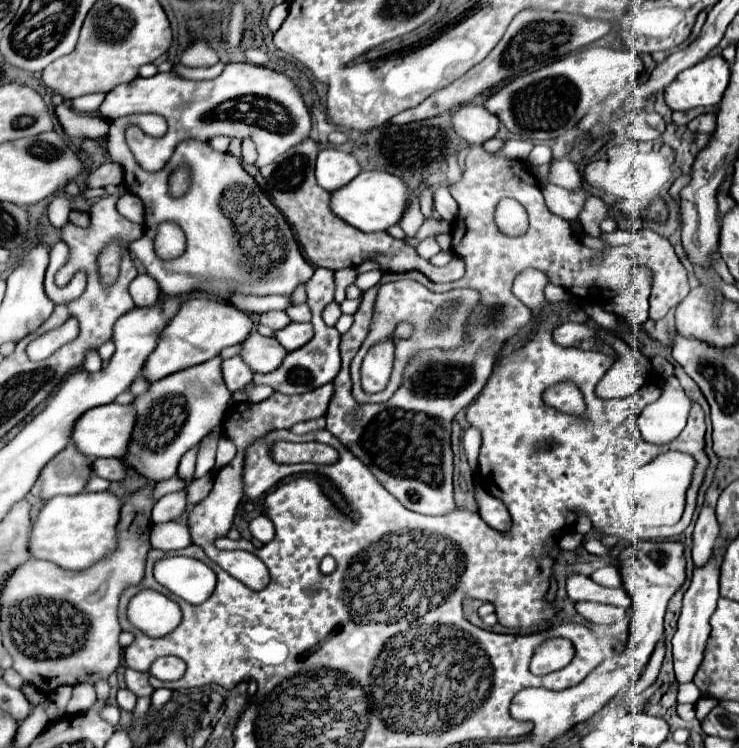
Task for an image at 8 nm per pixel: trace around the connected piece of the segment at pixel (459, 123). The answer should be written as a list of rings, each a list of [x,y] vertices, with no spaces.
[[[462,104],[452,112],[452,126],[456,134],[470,144],[482,144],[498,132],[500,122],[480,104]]]

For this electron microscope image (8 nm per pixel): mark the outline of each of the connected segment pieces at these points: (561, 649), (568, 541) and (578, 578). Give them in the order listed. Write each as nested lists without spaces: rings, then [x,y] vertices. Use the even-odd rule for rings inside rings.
[[[552,638],[546,640],[546,644],[538,646],[530,664],[530,670],[538,676],[544,676],[548,672],[556,672],[564,668],[574,656],[572,642],[566,638]]]
[[[568,532],[559,539],[558,545],[562,550],[575,551],[583,543],[584,536],[577,532]]]
[[[582,574],[568,576],[566,590],[572,602],[600,602],[600,604],[632,608],[632,600],[628,600],[628,592],[624,592],[624,588],[616,588],[616,590],[604,588]]]

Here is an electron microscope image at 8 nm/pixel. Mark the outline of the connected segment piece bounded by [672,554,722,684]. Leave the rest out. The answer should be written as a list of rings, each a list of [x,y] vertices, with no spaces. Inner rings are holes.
[[[712,554],[712,558],[708,560],[708,564],[704,568],[698,568],[694,572],[692,584],[684,594],[682,600],[682,612],[678,618],[678,630],[672,638],[672,646],[674,646],[674,672],[676,672],[676,680],[678,684],[686,684],[692,682],[696,668],[700,668],[700,660],[704,656],[704,644],[708,642],[708,620],[716,608],[716,600],[720,598],[718,594],[718,576],[720,576],[720,564],[722,564],[722,556]]]

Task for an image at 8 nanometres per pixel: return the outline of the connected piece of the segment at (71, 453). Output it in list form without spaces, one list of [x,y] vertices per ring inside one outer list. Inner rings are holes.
[[[72,444],[52,458],[40,472],[32,494],[50,500],[58,494],[80,494],[92,476],[92,458],[80,454]]]

